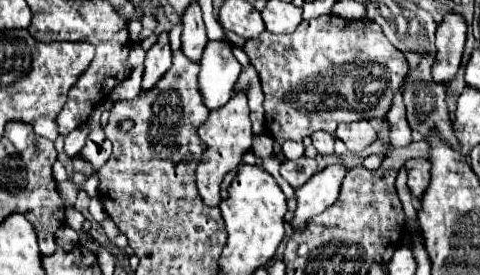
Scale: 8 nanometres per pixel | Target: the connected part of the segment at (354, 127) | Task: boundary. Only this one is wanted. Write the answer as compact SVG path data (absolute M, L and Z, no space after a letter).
M356 121L356 123L340 123L336 133L338 139L344 141L344 145L358 153L362 149L366 149L374 139L376 139L376 131L372 129L372 125L368 121Z

